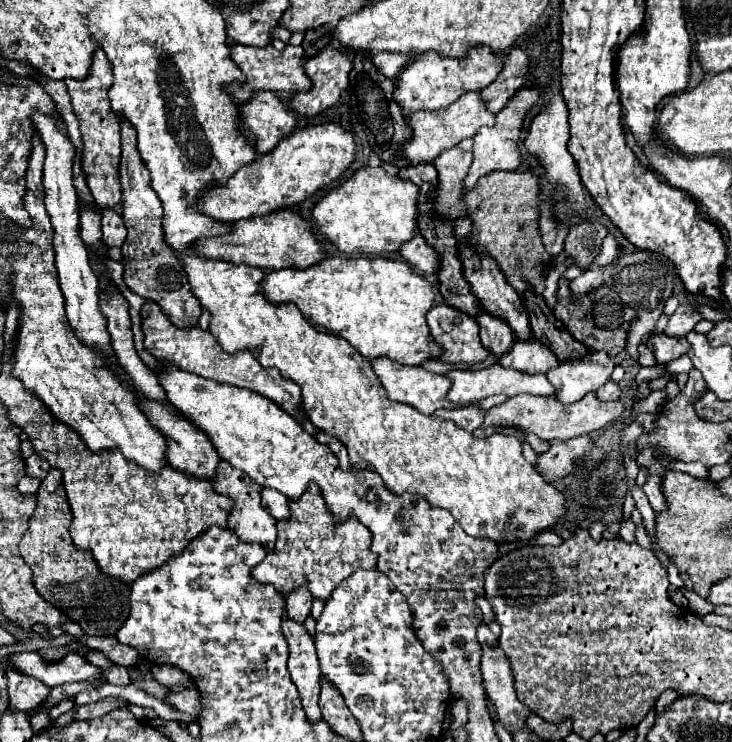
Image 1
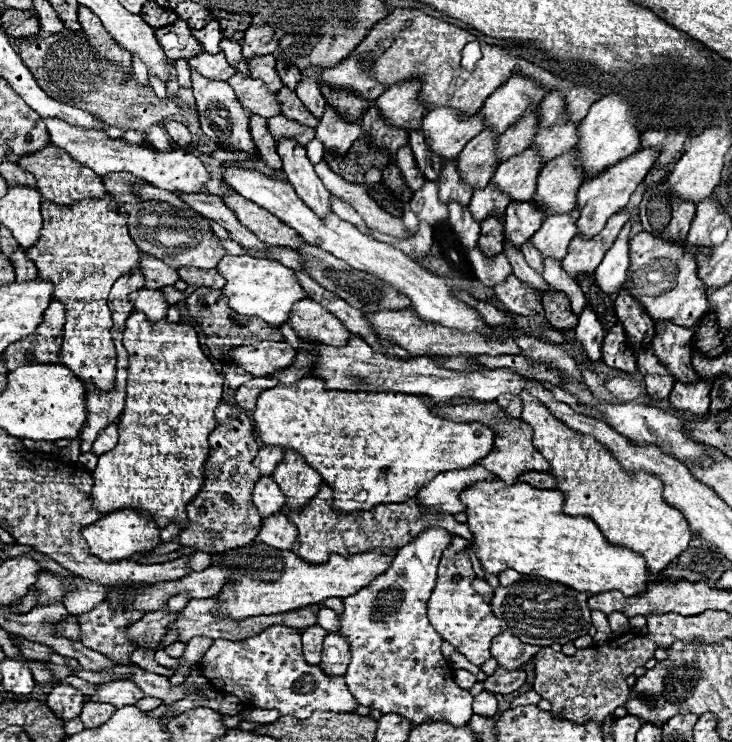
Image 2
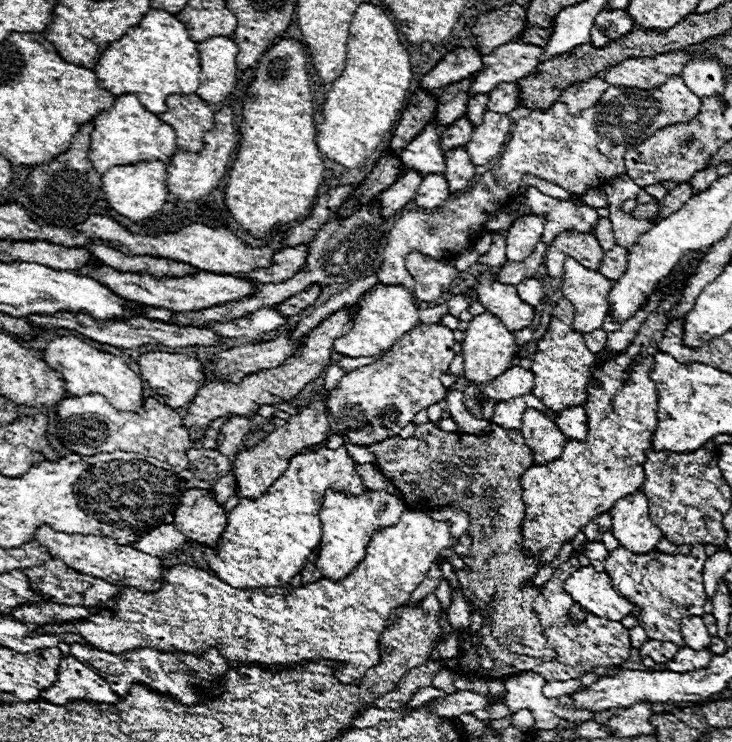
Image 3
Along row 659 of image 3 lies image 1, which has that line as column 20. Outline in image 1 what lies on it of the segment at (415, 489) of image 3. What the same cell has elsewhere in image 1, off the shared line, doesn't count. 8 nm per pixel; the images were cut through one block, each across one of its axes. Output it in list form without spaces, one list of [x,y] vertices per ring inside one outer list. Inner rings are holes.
[[[50,468],[36,492],[36,508],[28,520],[28,530],[20,540],[20,554],[32,568],[32,580],[40,596],[76,620],[88,636],[114,636],[128,618],[130,586],[100,574],[94,558],[72,546],[68,526],[72,512],[62,486],[62,474]]]

